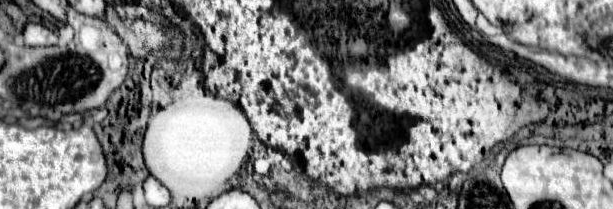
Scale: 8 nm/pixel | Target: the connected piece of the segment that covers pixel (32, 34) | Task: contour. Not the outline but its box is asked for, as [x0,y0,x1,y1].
[22,22,58,46]

